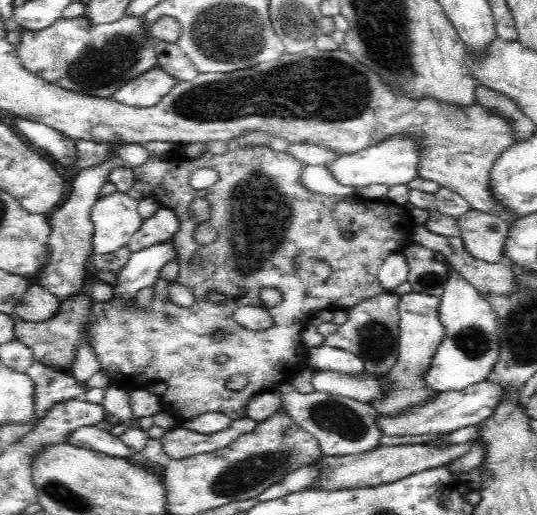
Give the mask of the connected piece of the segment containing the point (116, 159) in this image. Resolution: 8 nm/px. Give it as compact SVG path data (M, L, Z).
M122 144L111 156L95 166L77 169L77 175L72 180L72 190L69 198L61 207L53 208L50 212L49 222L51 234L48 240L50 259L46 266L33 278L37 278L37 285L49 294L63 302L65 298L71 298L79 292L83 292L85 286L86 266L90 255L93 254L93 221L91 221L91 206L97 202L99 191L108 180L108 174L115 167L141 166L149 160L149 152L141 144Z

